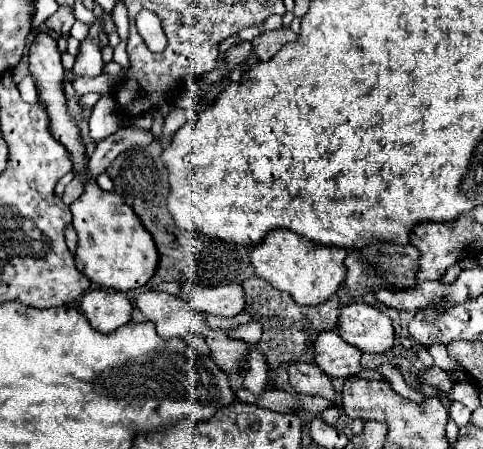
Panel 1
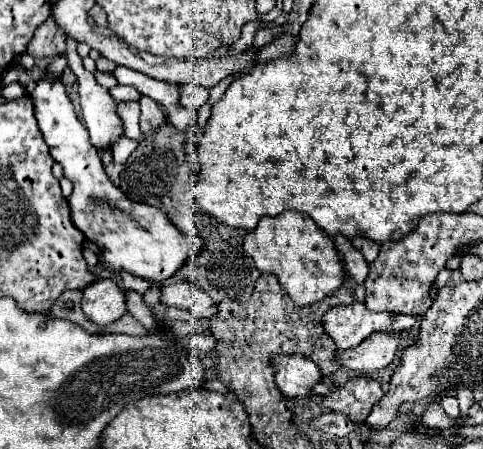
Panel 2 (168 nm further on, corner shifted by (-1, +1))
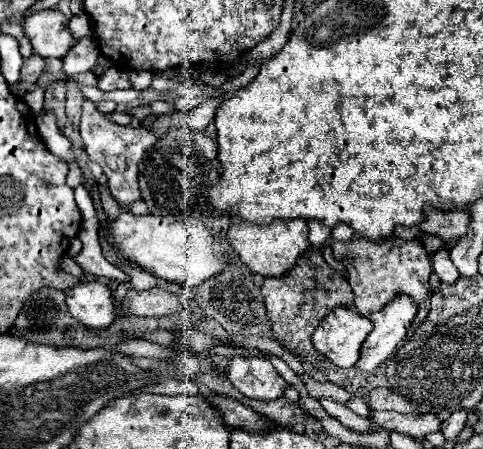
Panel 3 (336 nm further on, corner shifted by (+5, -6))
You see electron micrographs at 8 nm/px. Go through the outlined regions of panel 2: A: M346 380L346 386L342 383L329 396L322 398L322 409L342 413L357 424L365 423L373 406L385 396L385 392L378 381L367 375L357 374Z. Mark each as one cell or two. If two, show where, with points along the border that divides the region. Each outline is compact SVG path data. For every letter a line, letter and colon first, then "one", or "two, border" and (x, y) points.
A: one

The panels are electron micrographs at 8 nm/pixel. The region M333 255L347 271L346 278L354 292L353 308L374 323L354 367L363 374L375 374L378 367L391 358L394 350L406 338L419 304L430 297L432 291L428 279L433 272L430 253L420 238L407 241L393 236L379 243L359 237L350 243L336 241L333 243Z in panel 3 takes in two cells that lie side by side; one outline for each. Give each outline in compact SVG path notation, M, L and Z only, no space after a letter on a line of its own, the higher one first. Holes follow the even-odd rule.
M393 236L386 241L374 243L356 237L350 243L334 242L333 255L347 271L346 278L354 292L353 308L360 315L369 317L381 311L399 295L405 295L417 304L430 297L432 291L428 279L433 267L430 253L420 238L407 241Z
M399 295L381 311L370 315L374 323L371 333L364 340L355 368L363 374L375 374L378 367L391 358L397 346L406 338L419 304L405 295Z

